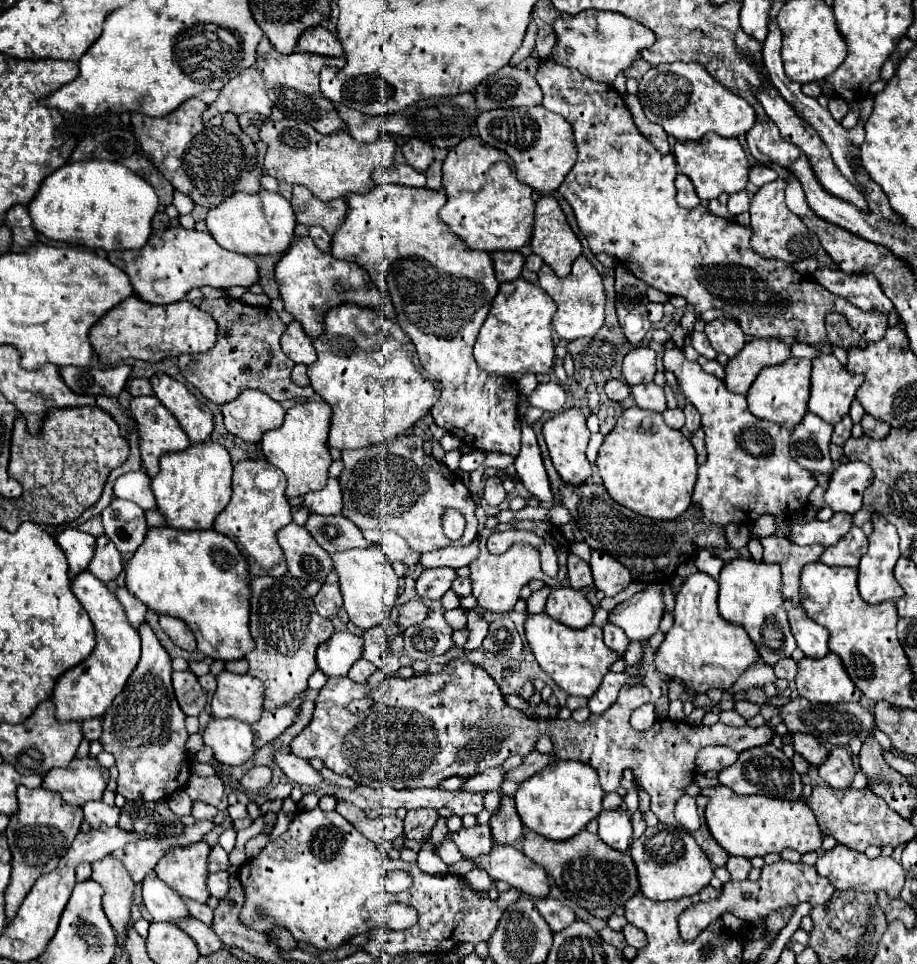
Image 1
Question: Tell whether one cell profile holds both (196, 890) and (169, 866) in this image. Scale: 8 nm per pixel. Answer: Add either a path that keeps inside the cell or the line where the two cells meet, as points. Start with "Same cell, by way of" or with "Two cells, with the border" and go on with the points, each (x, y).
Same cell, by way of (187, 872)

